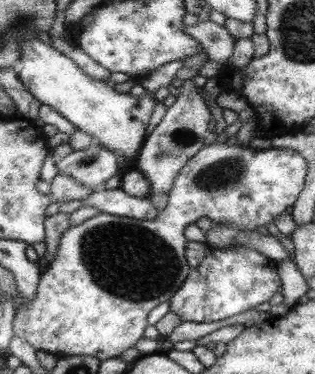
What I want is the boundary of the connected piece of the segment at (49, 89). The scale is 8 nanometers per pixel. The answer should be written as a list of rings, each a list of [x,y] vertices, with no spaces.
[[[39,39],[24,41],[20,50],[22,50],[22,57],[20,57],[19,78],[36,96],[36,100],[40,104],[52,107],[76,129],[90,135],[93,142],[112,150],[112,153],[120,156],[120,161],[124,161],[127,168],[134,168],[136,155],[144,142],[144,131],[146,131],[148,119],[152,116],[154,104],[158,102],[154,97],[154,92],[171,83],[176,71],[182,67],[182,61],[171,61],[170,64],[156,68],[144,78],[142,85],[146,93],[131,96],[129,93],[114,91],[103,80],[92,79],[84,74],[70,58]]]

